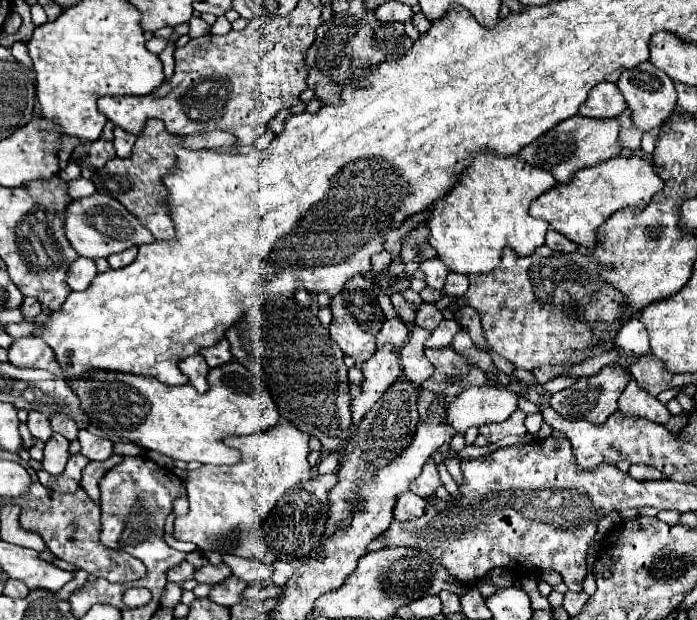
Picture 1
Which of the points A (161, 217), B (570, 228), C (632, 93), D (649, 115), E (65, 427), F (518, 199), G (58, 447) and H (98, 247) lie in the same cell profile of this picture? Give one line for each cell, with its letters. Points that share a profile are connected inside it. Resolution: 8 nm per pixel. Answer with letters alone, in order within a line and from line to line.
A
B
C D
E
F
G
H

